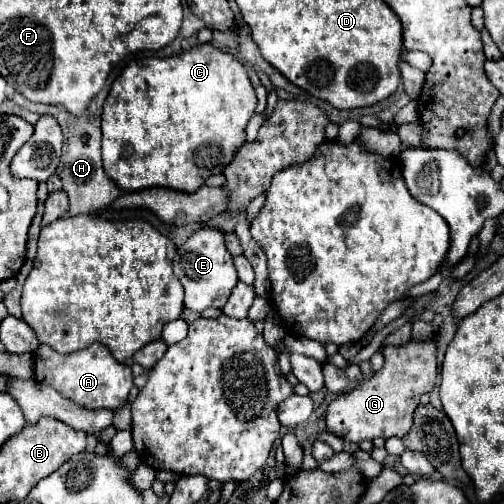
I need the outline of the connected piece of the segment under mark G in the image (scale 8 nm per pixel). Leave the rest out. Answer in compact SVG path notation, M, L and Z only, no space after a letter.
M408 342L404 346L386 346L382 350L386 356L384 368L376 372L370 380L364 380L352 392L338 396L326 410L326 432L342 434L346 442L374 440L378 436L402 438L412 426L412 414L420 402L422 394L430 394L436 384L438 364L436 364L436 342Z

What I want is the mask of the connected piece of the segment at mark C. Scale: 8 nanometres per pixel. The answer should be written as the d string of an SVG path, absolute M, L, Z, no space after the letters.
M198 44L188 52L168 58L130 62L114 80L102 112L102 158L104 172L122 190L152 186L184 192L198 190L212 174L222 174L246 142L244 128L256 110L256 98L246 68L238 58L212 44Z

